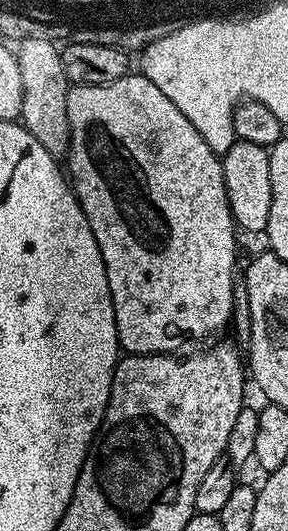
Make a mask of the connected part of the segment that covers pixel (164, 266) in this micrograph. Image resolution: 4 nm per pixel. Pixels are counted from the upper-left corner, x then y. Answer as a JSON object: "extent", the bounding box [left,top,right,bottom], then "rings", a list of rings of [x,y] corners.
{"extent":[67,75,238,355],"rings":[[[127,75],[116,79],[112,83],[104,83],[103,85],[74,85],[67,95],[67,115],[70,124],[70,147],[68,152],[68,160],[70,159],[70,169],[68,168],[68,177],[72,182],[72,192],[78,197],[78,205],[84,211],[84,215],[88,219],[88,227],[92,227],[92,235],[96,235],[96,243],[100,247],[100,255],[104,259],[104,267],[108,275],[108,287],[112,295],[112,303],[114,304],[114,314],[116,315],[116,331],[118,332],[119,346],[127,354],[137,355],[140,353],[165,353],[174,355],[179,352],[178,349],[185,341],[202,341],[205,337],[210,337],[213,333],[218,333],[222,328],[224,330],[231,324],[233,315],[232,309],[232,293],[233,285],[236,282],[234,276],[234,268],[238,265],[238,237],[236,226],[234,224],[234,216],[230,210],[228,203],[228,191],[224,183],[224,171],[222,170],[222,159],[219,154],[212,151],[212,147],[208,147],[208,143],[204,143],[204,139],[200,139],[200,131],[196,131],[196,127],[192,127],[192,123],[188,123],[188,119],[184,119],[184,114],[176,107],[176,103],[172,103],[172,99],[168,99],[168,95],[164,95],[164,91],[160,91],[160,87],[156,87],[156,83],[152,83],[147,77],[141,75]]]}

